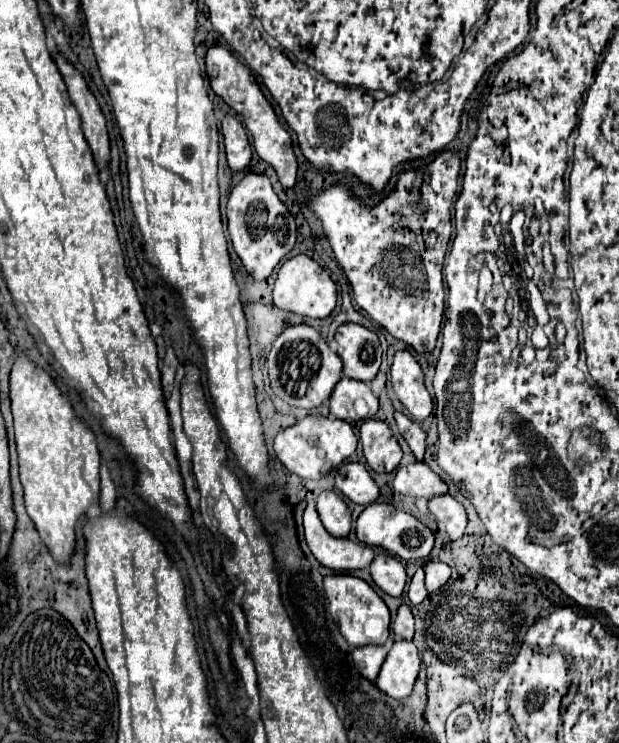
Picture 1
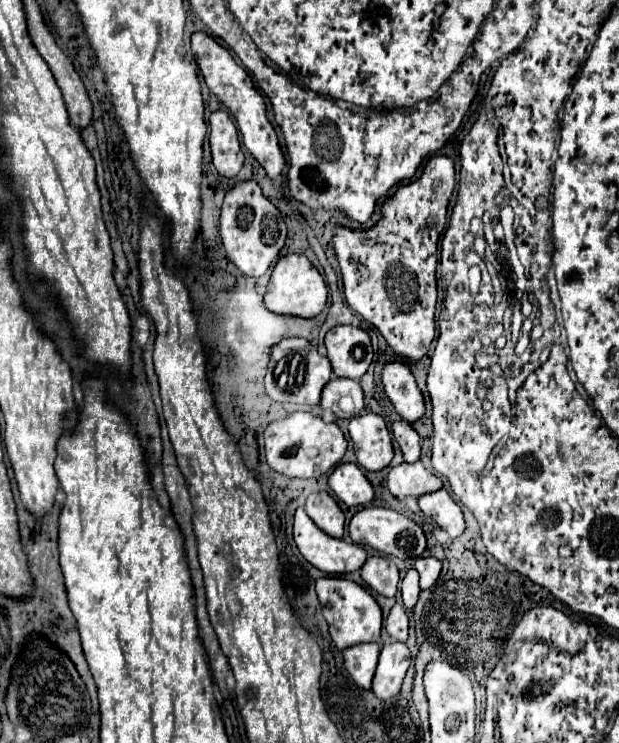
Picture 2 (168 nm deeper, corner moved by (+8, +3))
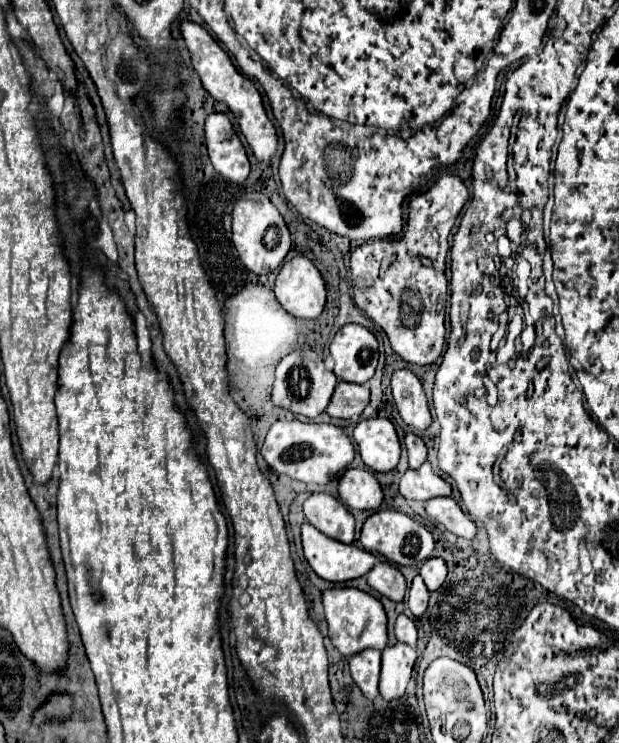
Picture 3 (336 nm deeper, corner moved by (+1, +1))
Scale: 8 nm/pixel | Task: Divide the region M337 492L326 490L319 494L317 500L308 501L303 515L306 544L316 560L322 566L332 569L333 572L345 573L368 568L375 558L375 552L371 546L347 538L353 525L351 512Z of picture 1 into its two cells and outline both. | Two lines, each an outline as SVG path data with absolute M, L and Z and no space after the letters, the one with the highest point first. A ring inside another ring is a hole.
M326 490L315 500L316 509L324 529L332 536L344 538L350 534L352 528L351 512L346 502L336 490Z
M314 500L308 501L305 509L303 522L306 544L322 566L339 573L370 567L375 558L371 546L328 533L320 521Z

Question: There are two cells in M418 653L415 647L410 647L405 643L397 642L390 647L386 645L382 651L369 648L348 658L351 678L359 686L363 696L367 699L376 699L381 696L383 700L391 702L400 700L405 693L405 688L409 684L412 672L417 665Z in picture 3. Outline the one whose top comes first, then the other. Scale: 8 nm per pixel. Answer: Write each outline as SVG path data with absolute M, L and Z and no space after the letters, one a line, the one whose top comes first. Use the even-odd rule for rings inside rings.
M397 642L384 647L378 683L378 691L383 700L400 700L418 660L416 648L405 643Z
M369 648L348 658L351 678L359 686L363 696L376 699L380 696L378 683L381 670L382 651Z

